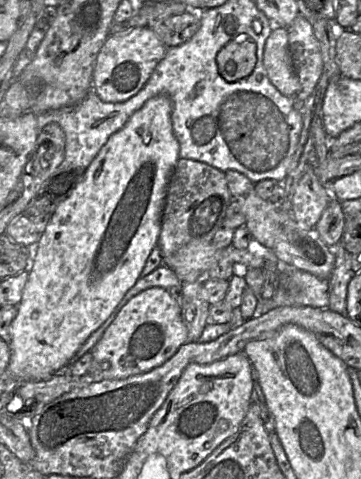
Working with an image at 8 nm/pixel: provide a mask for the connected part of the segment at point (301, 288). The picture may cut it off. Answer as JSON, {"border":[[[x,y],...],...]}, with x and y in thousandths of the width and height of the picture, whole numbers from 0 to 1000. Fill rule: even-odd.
{"border":[[[773,545],[773,595],[748,624],[717,620],[701,662],[770,641],[906,643],[911,587]]]}

